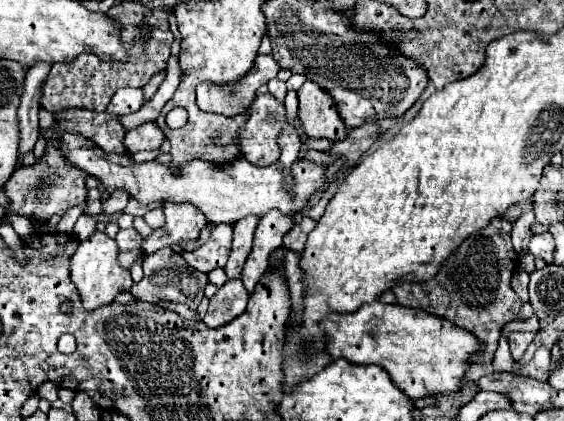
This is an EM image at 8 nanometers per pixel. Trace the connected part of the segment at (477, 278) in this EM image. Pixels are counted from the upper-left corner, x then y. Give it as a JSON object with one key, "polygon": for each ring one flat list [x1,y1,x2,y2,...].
{"polygon":[[495,217,487,227,469,235,459,249,455,249,449,259,439,267,439,273,427,281,419,283,397,283,391,291,399,305,421,307,427,313,443,317,457,327,467,329,481,341,481,351,469,357,469,363,489,365,493,361,501,329,509,321,519,321,523,301,511,287,511,277,517,267,519,255,511,245,511,223,503,217]]}

